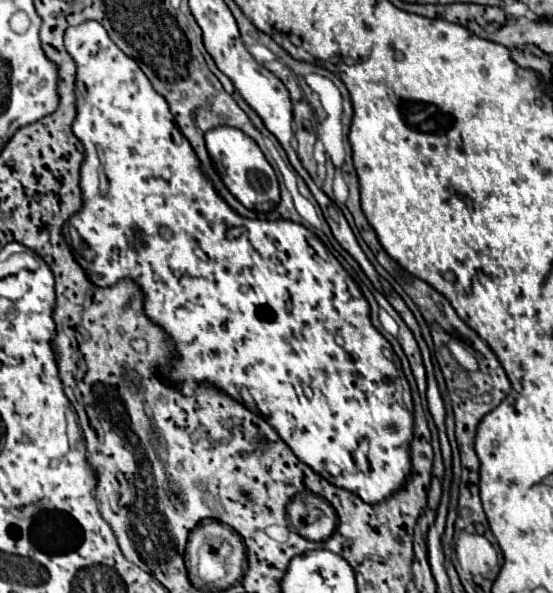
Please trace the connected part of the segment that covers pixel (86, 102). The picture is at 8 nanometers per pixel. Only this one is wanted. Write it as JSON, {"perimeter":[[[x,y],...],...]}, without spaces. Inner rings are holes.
{"perimeter":[[[87,20],[79,26],[67,28],[65,32],[65,48],[71,54],[71,58],[77,64],[77,80],[75,80],[75,100],[77,100],[77,116],[75,122],[71,126],[73,134],[77,138],[93,138],[99,142],[111,140],[111,150],[107,146],[107,150],[103,150],[101,154],[87,154],[85,162],[91,162],[95,168],[89,170],[89,166],[83,166],[81,170],[81,178],[79,178],[79,188],[81,188],[81,196],[83,196],[83,206],[81,212],[75,212],[67,224],[65,224],[65,240],[75,256],[75,260],[83,266],[87,277],[96,286],[107,288],[107,286],[115,286],[119,280],[129,278],[133,280],[139,290],[143,292],[143,312],[147,314],[147,318],[151,322],[155,322],[159,328],[163,328],[163,332],[169,336],[171,344],[175,346],[175,354],[169,366],[161,366],[165,368],[175,384],[183,384],[183,382],[197,382],[197,384],[211,384],[217,390],[223,390],[223,394],[237,394],[239,386],[245,386],[249,390],[249,394],[255,400],[255,406],[259,410],[259,414],[277,430],[277,434],[283,438],[283,442],[293,450],[293,454],[307,466],[311,466],[311,470],[315,470],[321,478],[327,478],[327,482],[331,482],[333,486],[339,486],[343,490],[351,490],[355,496],[359,496],[363,502],[367,504],[379,504],[387,498],[391,498],[391,494],[395,494],[397,490],[401,490],[407,482],[407,478],[411,476],[411,454],[409,454],[409,444],[413,438],[413,416],[411,412],[407,412],[405,408],[401,408],[393,394],[395,394],[395,380],[399,378],[399,370],[395,366],[393,360],[389,360],[383,354],[383,348],[387,346],[387,340],[373,328],[371,320],[369,320],[369,304],[365,298],[353,298],[347,290],[345,284],[345,270],[341,268],[341,264],[325,250],[325,246],[317,240],[315,234],[311,234],[305,226],[295,224],[291,220],[247,220],[241,218],[239,214],[235,214],[213,190],[209,178],[201,172],[199,162],[187,142],[187,138],[179,132],[177,124],[173,122],[173,114],[165,102],[163,96],[159,96],[153,86],[149,84],[149,80],[145,78],[145,74],[139,70],[139,66],[127,58],[107,36],[105,28],[95,22],[95,20]],[[133,228],[139,228],[139,236],[133,232]],[[231,228],[243,228],[243,234],[237,238],[227,238],[227,230]],[[195,248],[201,248],[207,256],[207,260],[201,260],[195,256]],[[287,296],[291,300],[291,310],[287,310]],[[303,384],[311,388],[311,398],[305,394]],[[361,442],[367,442],[367,466],[365,470],[359,468],[359,464],[353,458],[353,452],[359,448]]]}

